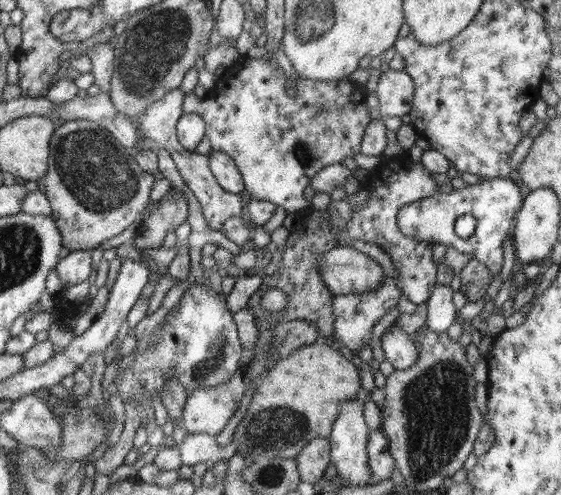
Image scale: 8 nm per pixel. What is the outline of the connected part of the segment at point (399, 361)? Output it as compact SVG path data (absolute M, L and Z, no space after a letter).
M398 323L390 326L381 339L380 345L384 355L395 370L408 369L417 360L418 348L414 344L412 335L406 334Z

